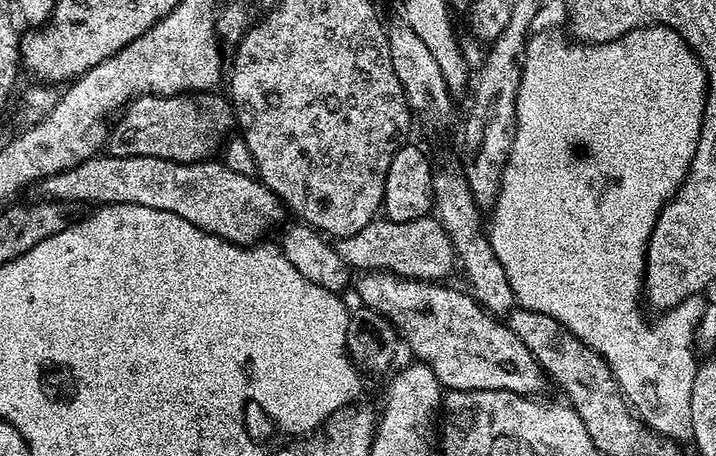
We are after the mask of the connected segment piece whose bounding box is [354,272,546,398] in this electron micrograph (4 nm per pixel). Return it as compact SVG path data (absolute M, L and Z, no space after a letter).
M366 272L355 277L356 296L366 308L373 308L396 327L396 335L408 343L415 359L434 370L441 389L448 392L473 392L474 390L502 390L525 398L535 397L546 385L540 363L526 350L526 342L508 328L503 319L497 318L472 297L463 287L451 288L448 282L413 280L411 276L395 276L389 272Z

